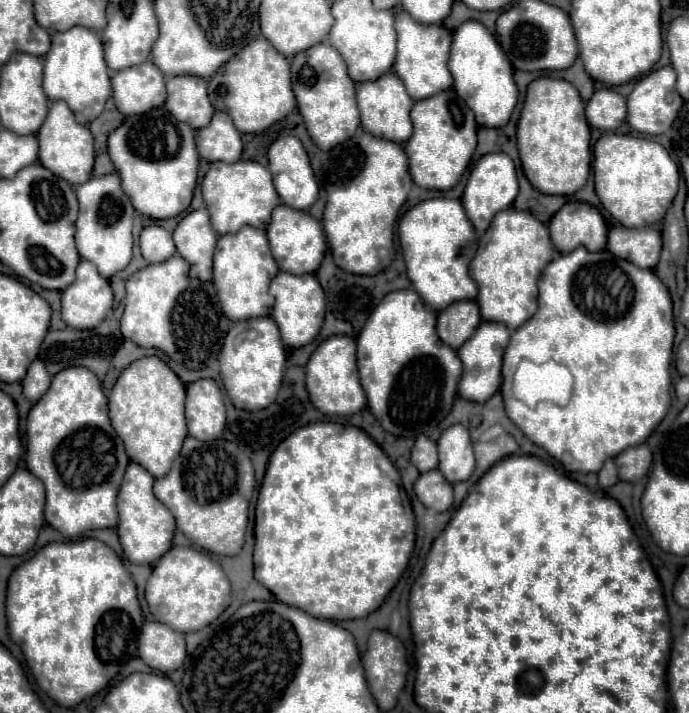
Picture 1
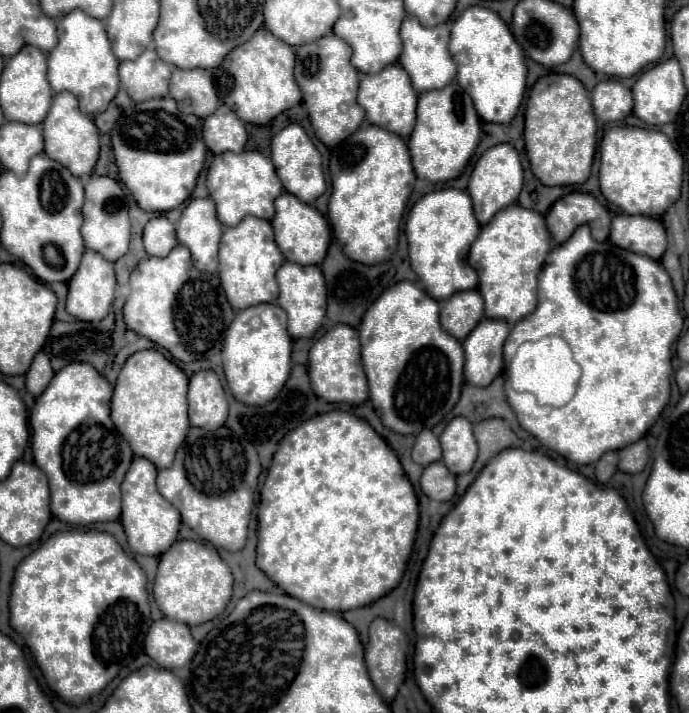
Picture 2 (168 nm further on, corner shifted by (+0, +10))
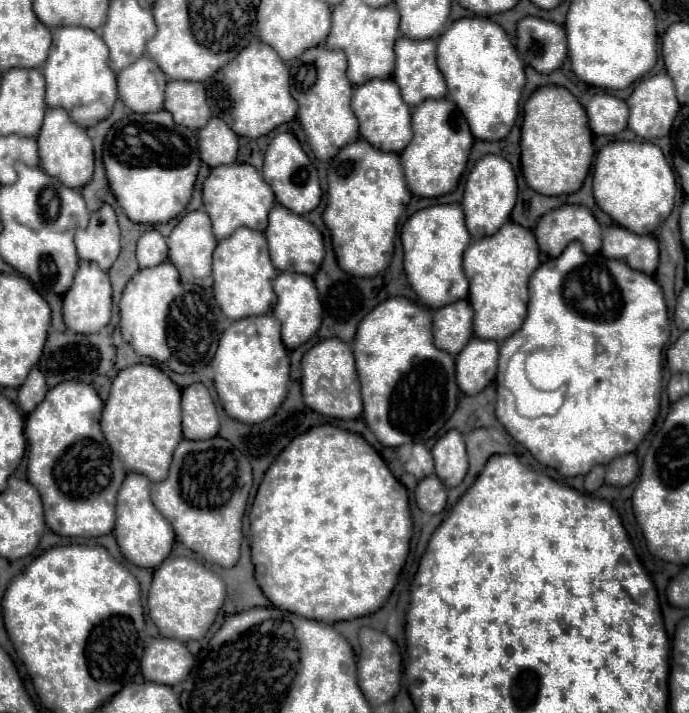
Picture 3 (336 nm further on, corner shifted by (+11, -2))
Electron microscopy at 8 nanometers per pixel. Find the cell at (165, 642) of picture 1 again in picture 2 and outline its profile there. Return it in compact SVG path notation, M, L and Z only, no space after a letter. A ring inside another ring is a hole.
M169 618L155 620L143 644L145 644L145 652L161 668L167 668L167 670L187 664L197 648L189 626Z

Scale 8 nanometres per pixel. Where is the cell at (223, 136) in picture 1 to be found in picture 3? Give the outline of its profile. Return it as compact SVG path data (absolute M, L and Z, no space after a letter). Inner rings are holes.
M210 118L210 122L198 134L198 150L202 162L206 162L210 168L234 164L238 156L238 136L222 118Z

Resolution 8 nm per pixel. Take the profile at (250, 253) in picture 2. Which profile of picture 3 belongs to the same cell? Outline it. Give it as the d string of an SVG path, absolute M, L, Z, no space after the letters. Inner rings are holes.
M238 228L230 238L218 242L214 252L214 296L224 314L230 320L240 320L248 316L260 316L272 312L276 304L276 294L272 290L272 282L278 274L274 264L270 262L266 236L258 230Z

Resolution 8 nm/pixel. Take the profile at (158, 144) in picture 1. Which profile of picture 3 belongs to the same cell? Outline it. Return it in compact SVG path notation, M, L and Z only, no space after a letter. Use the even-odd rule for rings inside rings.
M166 110L154 114L128 114L124 120L114 124L104 140L104 168L120 208L132 222L140 224L162 224L176 218L190 202L194 182L198 178L200 156L196 144L196 132L184 126L176 126L172 114Z

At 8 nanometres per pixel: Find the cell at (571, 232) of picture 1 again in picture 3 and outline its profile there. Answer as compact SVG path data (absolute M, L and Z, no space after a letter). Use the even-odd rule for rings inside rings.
M566 204L550 210L538 220L534 232L540 252L550 258L560 256L572 240L578 240L588 256L598 254L602 244L602 228L586 206Z

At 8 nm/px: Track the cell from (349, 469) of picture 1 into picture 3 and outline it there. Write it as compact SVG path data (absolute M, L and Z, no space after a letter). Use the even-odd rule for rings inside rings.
M332 424L316 426L308 432L304 432L304 436L296 436L296 440L292 440L292 444L288 444L288 448L284 448L284 452L274 460L274 464L264 474L264 480L258 488L258 494L256 494L252 510L250 510L252 562L255 568L256 580L262 588L262 592L266 594L266 598L276 608L282 608L282 610L304 616L304 618L324 620L326 623L362 618L362 616L374 614L376 610L382 608L382 604L386 602L386 598L394 590L398 574L400 574L400 570L406 562L410 538L412 538L412 518L410 518L406 488L394 478L394 474L388 470L382 456L360 434L342 430L342 428L332 426Z

